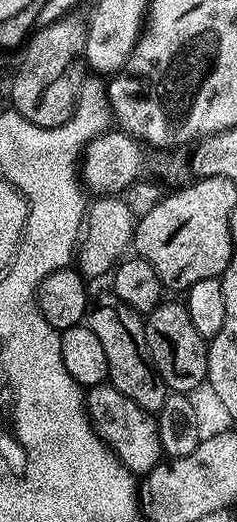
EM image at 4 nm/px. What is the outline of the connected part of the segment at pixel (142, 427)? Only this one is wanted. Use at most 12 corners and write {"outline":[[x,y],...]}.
{"outline":[[111,384],[88,386],[97,436],[135,475],[163,460],[157,419]]}

